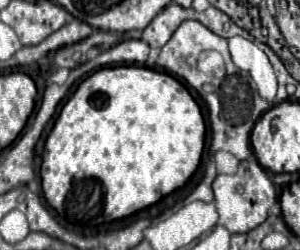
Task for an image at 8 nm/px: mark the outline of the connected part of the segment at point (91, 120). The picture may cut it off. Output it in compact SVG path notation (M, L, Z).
M103 67L79 83L61 107L45 141L41 163L43 195L69 225L79 231L95 229L101 223L129 217L179 189L201 163L203 139L205 121L201 109L175 77L147 67Z

